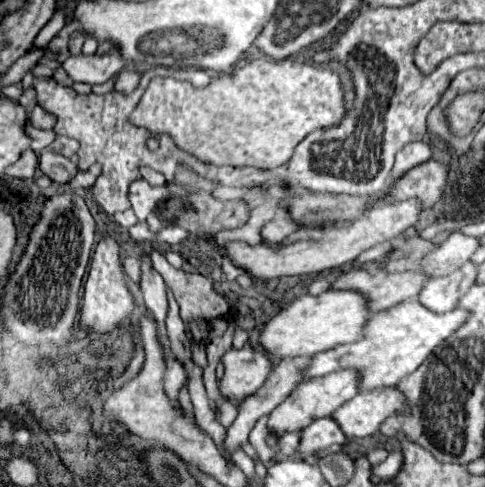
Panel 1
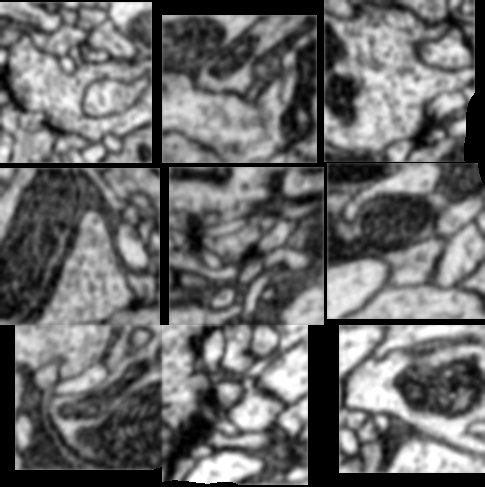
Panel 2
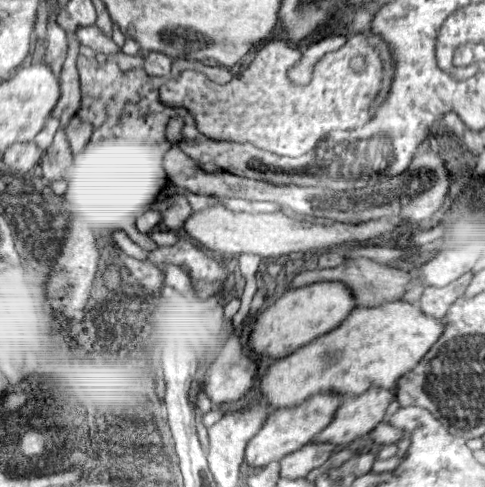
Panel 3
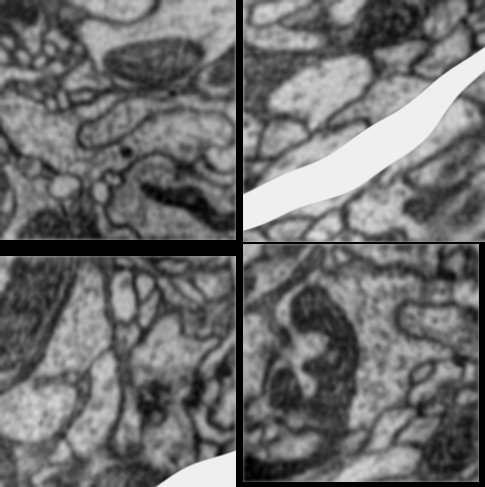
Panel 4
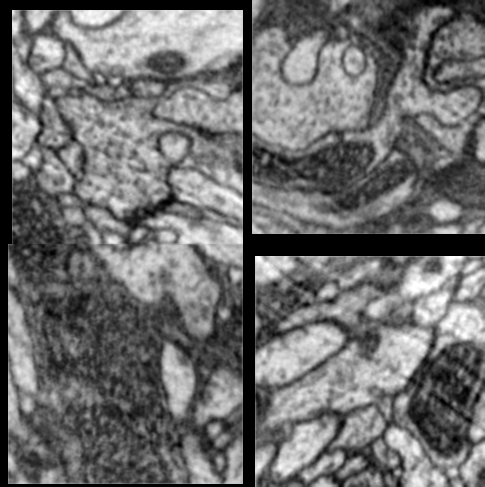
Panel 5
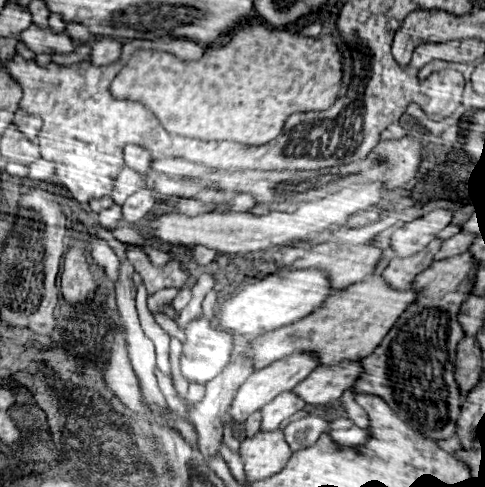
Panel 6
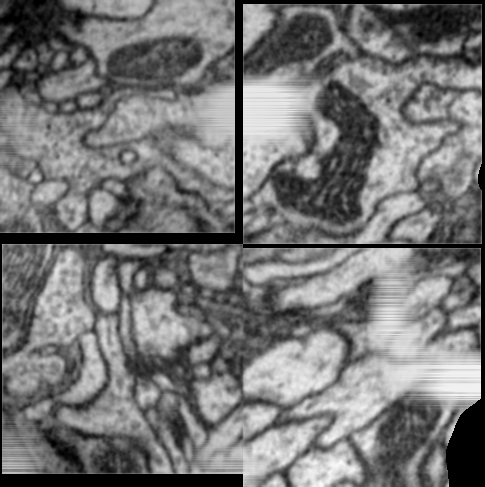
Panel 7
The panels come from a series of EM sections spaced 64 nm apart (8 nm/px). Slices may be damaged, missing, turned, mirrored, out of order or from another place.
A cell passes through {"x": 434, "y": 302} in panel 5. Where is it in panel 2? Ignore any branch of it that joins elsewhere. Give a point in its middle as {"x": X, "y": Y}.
{"x": 462, "y": 257}

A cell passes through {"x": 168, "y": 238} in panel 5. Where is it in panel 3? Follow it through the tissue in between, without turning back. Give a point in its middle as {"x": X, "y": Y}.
{"x": 175, "y": 218}

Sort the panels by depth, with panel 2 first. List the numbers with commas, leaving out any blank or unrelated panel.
2, 4, 7, 1, 6, 3, 5

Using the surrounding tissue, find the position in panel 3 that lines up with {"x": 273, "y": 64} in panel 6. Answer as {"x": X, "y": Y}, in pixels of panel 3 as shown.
{"x": 293, "y": 83}

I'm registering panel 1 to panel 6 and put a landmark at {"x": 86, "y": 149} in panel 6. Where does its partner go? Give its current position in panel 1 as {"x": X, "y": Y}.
{"x": 113, "y": 170}

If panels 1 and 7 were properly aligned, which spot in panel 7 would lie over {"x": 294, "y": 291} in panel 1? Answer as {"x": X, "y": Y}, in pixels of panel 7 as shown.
{"x": 271, "y": 331}

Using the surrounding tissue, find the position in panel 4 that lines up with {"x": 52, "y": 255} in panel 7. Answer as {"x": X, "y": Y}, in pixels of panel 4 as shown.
{"x": 71, "y": 274}

